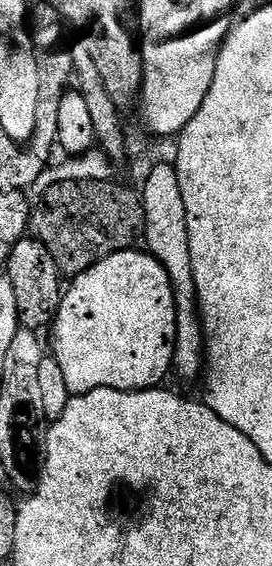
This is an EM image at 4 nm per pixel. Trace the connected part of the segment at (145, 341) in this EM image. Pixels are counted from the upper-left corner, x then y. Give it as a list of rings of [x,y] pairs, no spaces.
[[[141,249],[125,250],[124,252],[116,252],[112,256],[108,256],[104,260],[100,260],[92,268],[88,268],[84,273],[78,275],[65,287],[62,303],[58,309],[58,314],[54,318],[50,342],[48,338],[49,353],[56,360],[56,364],[60,368],[60,376],[64,380],[64,384],[68,386],[68,392],[71,396],[87,394],[93,390],[100,388],[108,388],[109,390],[152,390],[163,385],[162,382],[166,378],[166,373],[171,373],[174,365],[174,349],[176,348],[176,298],[172,292],[172,286],[168,280],[167,273],[159,263],[148,252]]]

